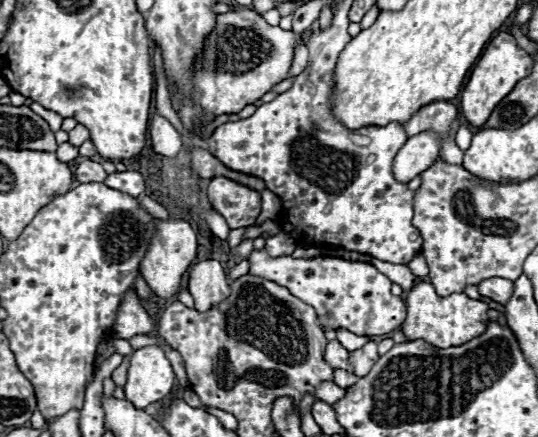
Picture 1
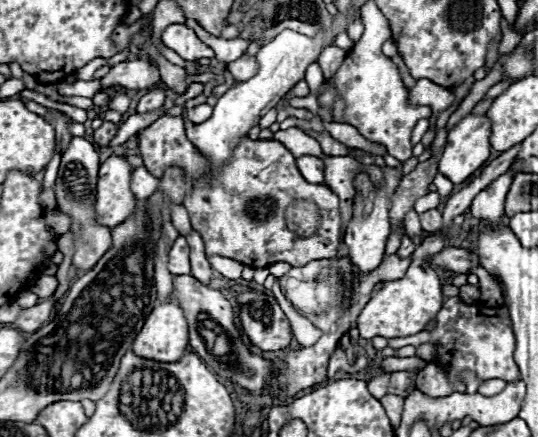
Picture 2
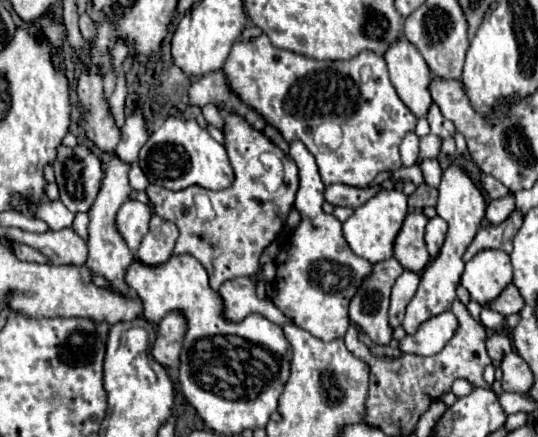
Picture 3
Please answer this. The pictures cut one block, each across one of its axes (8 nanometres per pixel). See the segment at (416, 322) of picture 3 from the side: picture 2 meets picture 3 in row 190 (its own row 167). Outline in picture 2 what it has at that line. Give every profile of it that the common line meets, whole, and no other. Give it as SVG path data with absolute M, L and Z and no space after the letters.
M468 114L448 134L448 144L440 158L440 174L454 184L468 180L490 156L490 120Z

